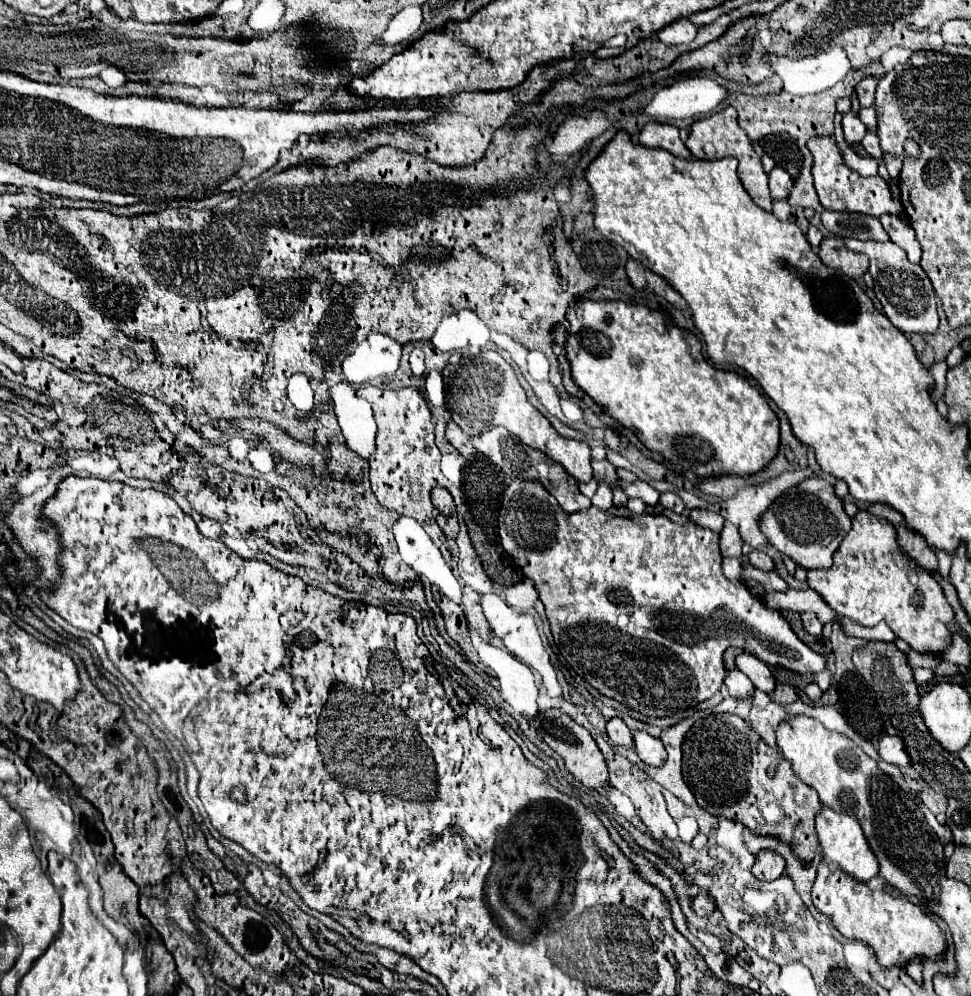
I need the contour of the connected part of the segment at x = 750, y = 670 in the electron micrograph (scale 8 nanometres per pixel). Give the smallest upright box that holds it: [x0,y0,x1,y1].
[735,653,775,693]

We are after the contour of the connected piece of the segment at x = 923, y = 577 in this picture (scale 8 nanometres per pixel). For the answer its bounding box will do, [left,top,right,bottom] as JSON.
[807,509,955,655]

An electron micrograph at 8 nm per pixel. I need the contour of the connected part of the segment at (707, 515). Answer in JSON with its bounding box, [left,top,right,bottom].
[689,509,723,533]

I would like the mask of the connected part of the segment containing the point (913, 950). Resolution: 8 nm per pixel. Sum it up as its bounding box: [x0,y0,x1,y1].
[813,861,945,967]

